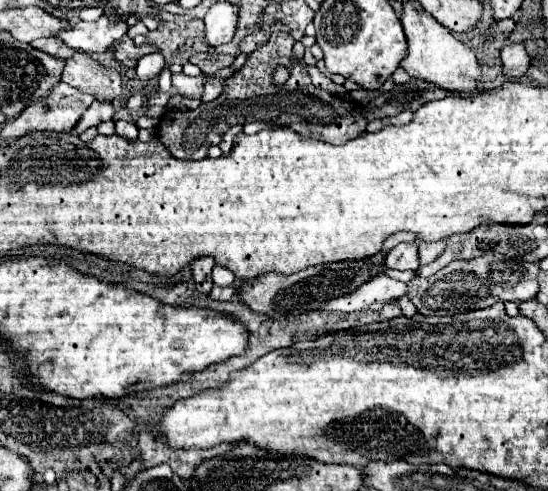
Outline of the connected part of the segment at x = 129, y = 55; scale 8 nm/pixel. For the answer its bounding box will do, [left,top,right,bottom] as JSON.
[112,34,158,68]

